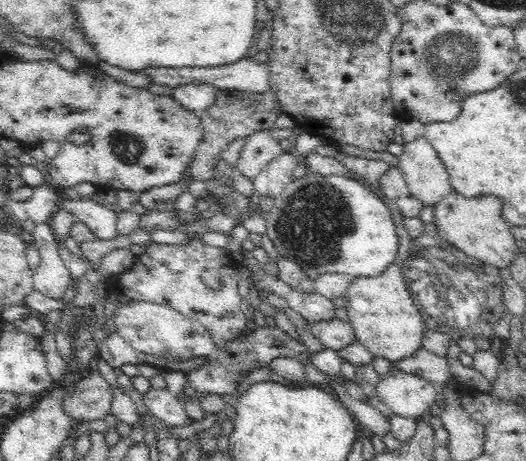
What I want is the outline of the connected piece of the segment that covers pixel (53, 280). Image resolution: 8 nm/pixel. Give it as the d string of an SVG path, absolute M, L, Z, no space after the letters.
M38 223L30 232L39 247L40 264L32 276L33 289L52 299L61 300L71 284L69 271L58 256L56 240L48 223Z

